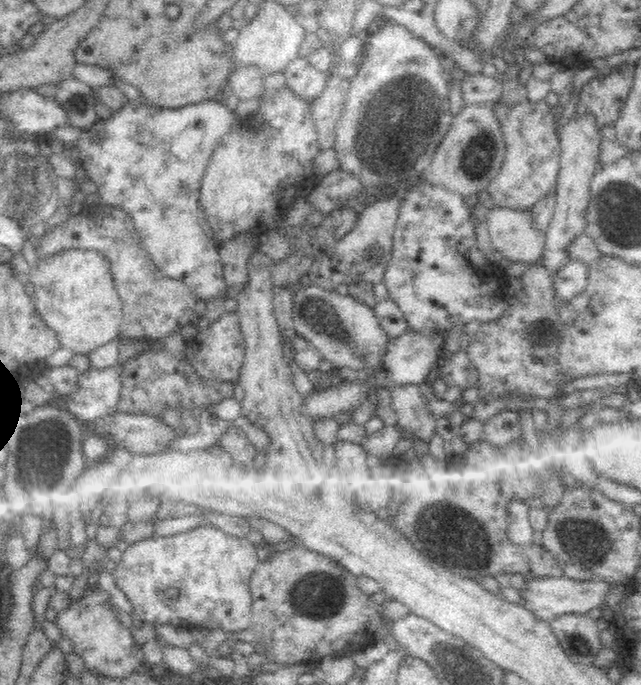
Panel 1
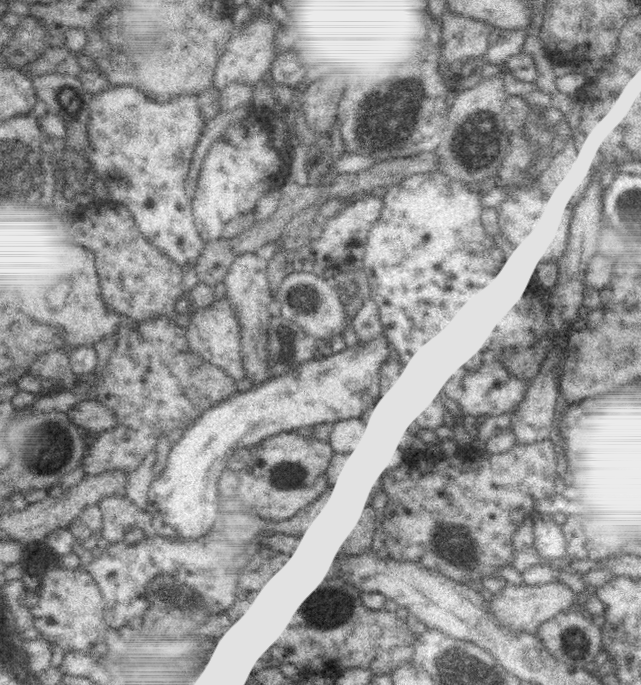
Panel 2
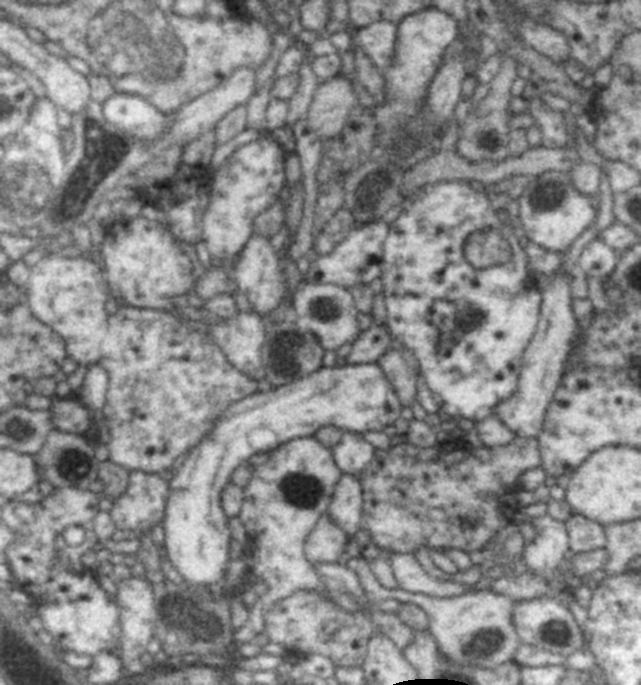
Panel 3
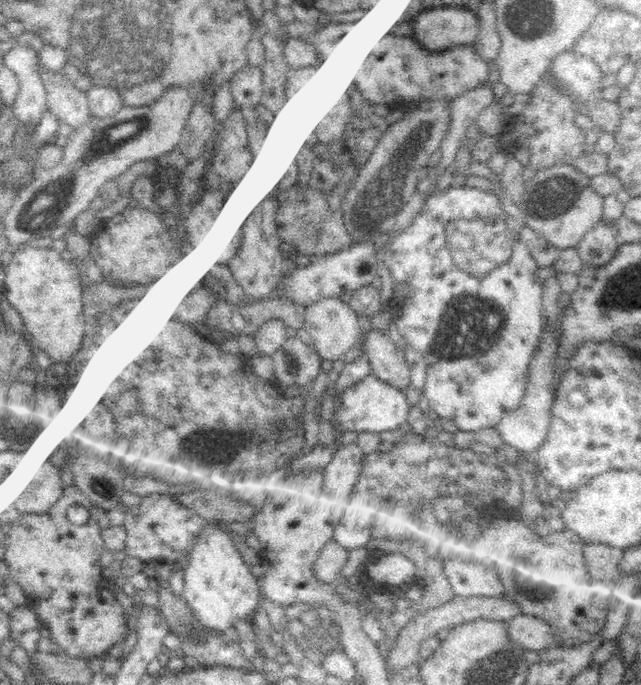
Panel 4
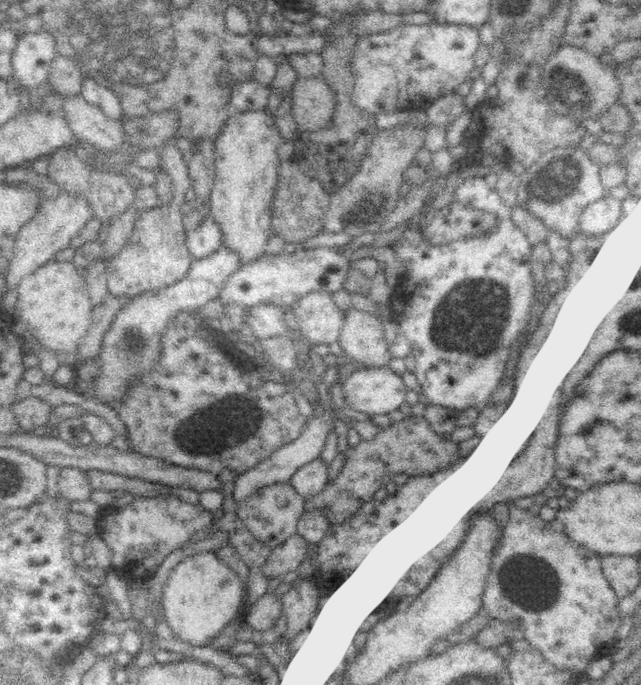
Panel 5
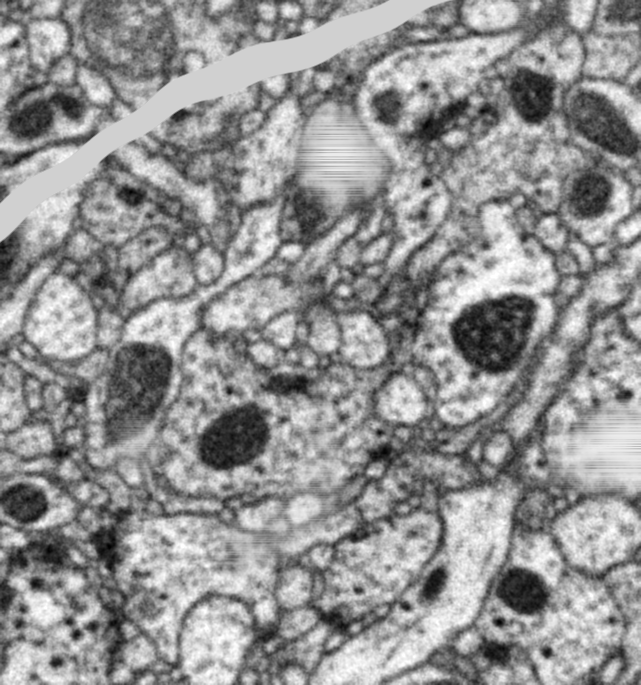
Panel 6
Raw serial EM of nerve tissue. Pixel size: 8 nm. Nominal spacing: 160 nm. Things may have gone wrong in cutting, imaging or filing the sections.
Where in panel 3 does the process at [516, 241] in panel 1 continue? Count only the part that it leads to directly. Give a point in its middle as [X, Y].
[554, 215]

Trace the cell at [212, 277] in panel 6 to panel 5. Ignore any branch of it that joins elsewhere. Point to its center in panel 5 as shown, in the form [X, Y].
[203, 239]

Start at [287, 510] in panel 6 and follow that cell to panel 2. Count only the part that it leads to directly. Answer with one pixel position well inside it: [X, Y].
[349, 436]

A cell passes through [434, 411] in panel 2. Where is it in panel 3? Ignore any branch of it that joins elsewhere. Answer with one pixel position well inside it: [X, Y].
[397, 370]

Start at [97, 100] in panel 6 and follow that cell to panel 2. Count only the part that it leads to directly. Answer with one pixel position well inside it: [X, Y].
[142, 148]

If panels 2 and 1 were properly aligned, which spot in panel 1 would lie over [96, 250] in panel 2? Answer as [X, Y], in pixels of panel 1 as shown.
[104, 261]

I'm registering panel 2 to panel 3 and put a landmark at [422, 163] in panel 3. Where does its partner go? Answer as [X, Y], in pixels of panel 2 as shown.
[409, 154]

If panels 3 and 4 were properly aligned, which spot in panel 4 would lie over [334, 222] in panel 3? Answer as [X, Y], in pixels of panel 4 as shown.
[336, 227]

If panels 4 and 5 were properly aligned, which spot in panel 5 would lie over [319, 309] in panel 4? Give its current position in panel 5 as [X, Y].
[309, 298]

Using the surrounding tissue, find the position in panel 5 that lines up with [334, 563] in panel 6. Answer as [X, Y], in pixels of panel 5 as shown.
[317, 546]

